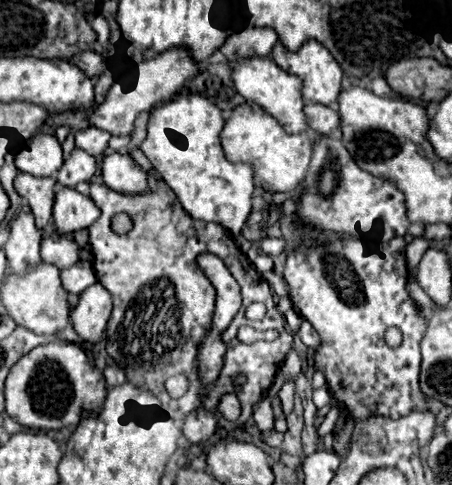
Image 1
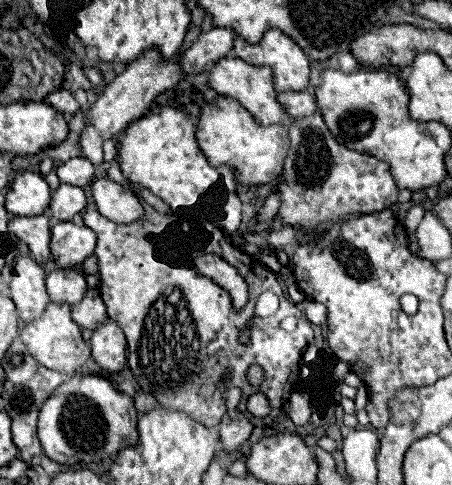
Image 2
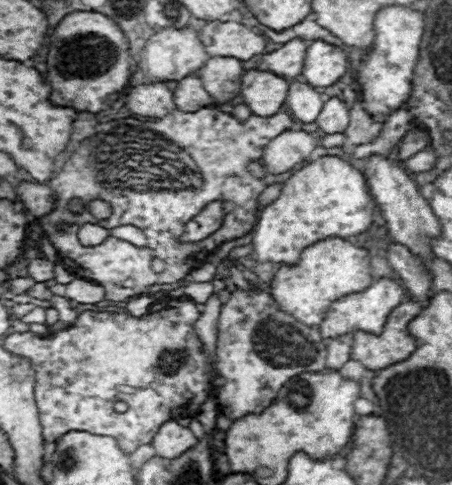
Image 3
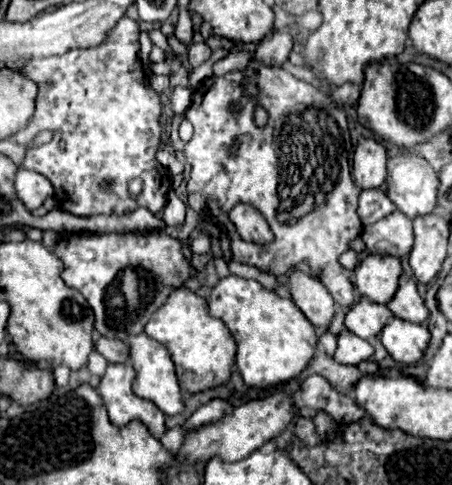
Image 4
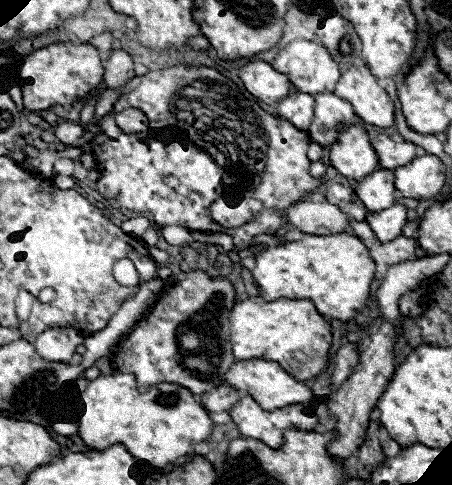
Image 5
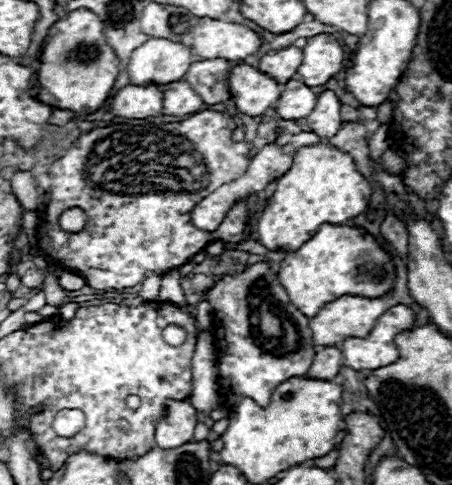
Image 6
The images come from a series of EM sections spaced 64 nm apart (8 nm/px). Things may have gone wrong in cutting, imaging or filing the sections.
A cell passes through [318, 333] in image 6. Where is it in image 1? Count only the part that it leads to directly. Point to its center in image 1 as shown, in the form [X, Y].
[261, 81]

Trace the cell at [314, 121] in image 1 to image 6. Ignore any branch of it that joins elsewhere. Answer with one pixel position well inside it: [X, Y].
[327, 364]

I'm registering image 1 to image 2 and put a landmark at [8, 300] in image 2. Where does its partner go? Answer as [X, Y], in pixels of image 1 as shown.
[1, 256]

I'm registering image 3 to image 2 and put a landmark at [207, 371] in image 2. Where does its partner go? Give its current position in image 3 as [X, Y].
[107, 190]

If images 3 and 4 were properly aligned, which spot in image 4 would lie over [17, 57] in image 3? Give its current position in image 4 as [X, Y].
[413, 35]

